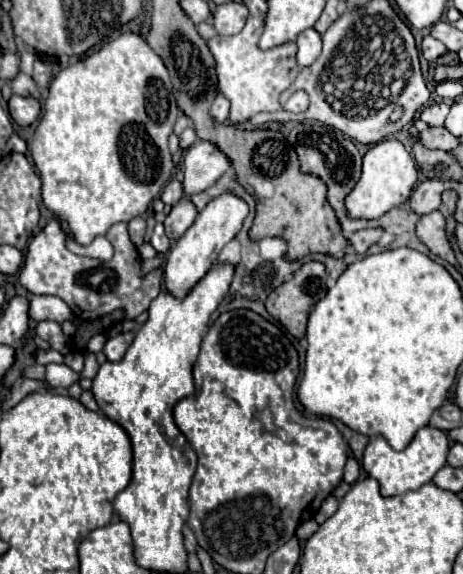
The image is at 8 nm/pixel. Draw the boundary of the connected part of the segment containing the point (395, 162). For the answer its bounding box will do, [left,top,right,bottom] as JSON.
[345,139,419,219]

